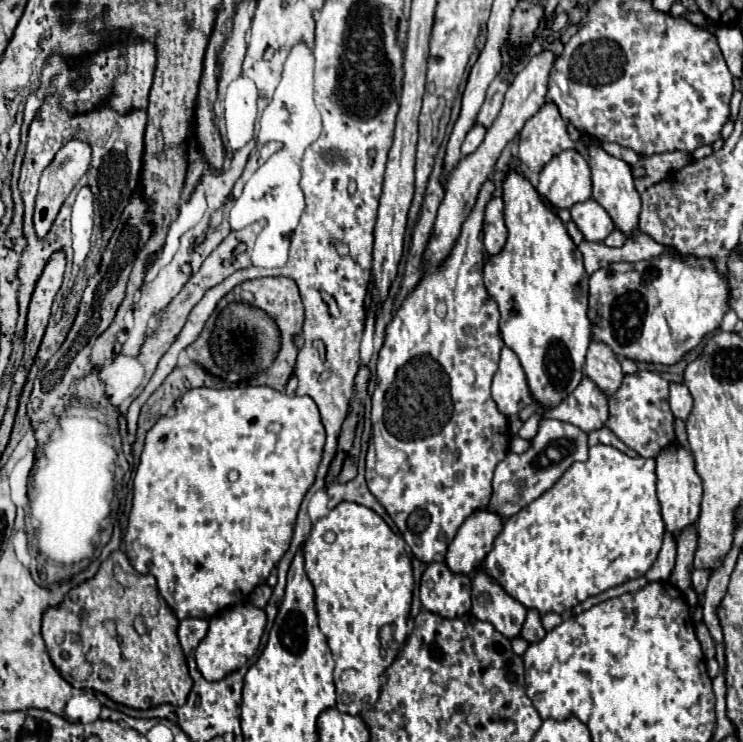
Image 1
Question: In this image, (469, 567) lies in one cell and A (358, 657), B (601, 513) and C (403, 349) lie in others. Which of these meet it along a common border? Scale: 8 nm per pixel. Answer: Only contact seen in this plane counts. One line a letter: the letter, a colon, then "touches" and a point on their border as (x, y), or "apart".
A: apart
B: touches (492, 545)
C: touches (459, 528)

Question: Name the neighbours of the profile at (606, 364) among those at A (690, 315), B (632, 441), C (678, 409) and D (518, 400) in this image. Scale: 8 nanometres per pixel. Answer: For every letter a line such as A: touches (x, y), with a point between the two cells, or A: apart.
A: touches (608, 345)
B: touches (618, 387)
C: apart
D: apart

